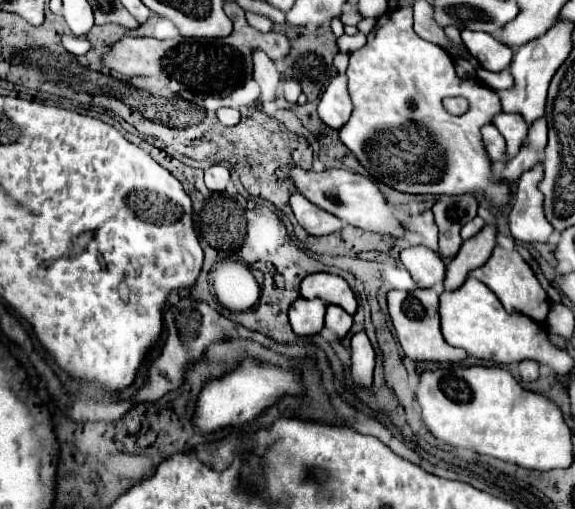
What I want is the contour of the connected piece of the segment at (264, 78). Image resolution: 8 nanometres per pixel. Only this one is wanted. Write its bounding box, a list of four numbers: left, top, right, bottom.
[254,51,280,103]

